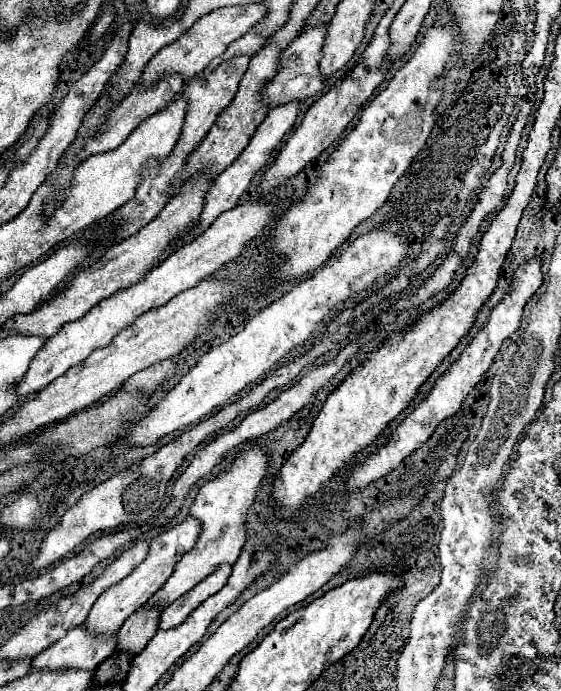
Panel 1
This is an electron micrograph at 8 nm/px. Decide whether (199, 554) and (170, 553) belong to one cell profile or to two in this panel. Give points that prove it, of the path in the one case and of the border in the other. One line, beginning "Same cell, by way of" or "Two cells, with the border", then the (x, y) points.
Two cells, with the border (147, 605), (150, 597), (170, 578), (180, 557), (196, 544), (201, 531), (201, 525), (195, 517), (190, 516)

